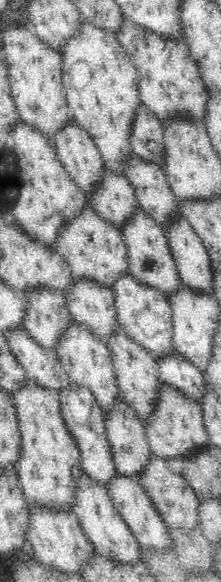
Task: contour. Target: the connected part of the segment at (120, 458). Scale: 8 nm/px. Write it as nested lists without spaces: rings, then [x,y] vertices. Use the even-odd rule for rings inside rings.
[[[119,396],[116,408],[105,414],[105,432],[118,474],[136,477],[153,457],[144,423]]]

